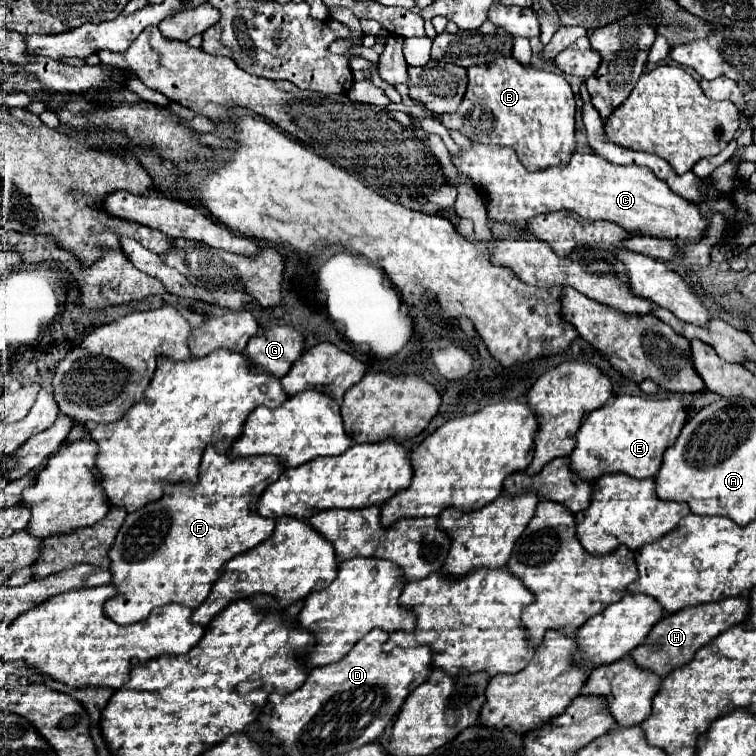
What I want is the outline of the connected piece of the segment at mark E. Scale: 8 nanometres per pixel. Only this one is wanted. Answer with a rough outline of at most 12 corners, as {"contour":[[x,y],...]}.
{"contour":[[620,395],[580,425],[570,467],[654,477],[688,413]]}

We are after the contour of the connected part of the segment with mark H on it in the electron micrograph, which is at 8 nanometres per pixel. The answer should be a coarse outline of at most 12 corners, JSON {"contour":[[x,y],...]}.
{"contour":[[748,597],[664,615],[632,651],[666,677],[750,613]]}

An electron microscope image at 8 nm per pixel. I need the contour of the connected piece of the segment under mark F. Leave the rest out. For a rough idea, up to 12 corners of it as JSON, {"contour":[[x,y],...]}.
{"contour":[[208,445],[190,493],[128,513],[108,553],[120,625],[196,609],[284,465]]}

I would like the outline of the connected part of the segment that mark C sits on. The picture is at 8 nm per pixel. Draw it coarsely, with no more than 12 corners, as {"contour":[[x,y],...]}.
{"contour":[[510,147],[452,155],[492,221],[560,209],[700,241],[706,221],[648,167],[574,153],[528,171]]}

